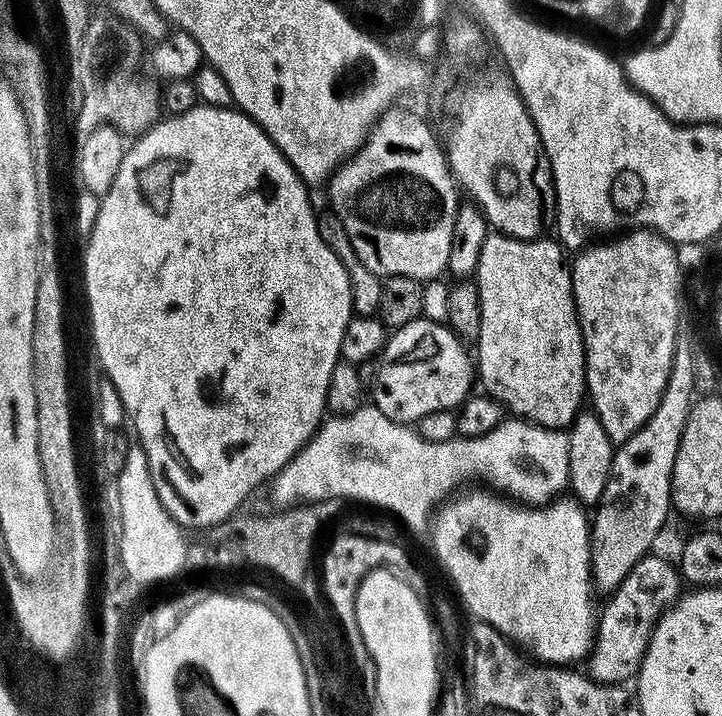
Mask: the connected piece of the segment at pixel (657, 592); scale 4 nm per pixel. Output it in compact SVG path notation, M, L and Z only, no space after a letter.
M656 555L643 556L637 562L634 570L622 578L616 591L607 597L608 605L599 613L596 638L586 660L586 672L600 684L623 685L635 677L644 661L654 626L660 621L661 614L681 595L682 577L677 565Z

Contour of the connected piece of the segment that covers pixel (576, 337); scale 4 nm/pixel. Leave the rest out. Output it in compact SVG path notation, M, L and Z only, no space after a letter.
M492 232L482 242L474 283L480 292L480 334L474 341L476 364L480 367L480 384L485 393L503 404L509 413L531 423L539 424L549 430L564 430L569 427L573 417L581 411L580 403L586 400L586 361L584 359L584 335L580 329L580 319L576 313L576 299L572 293L572 273L569 265L564 264L565 249L555 239L537 238L534 240L514 239L503 233Z

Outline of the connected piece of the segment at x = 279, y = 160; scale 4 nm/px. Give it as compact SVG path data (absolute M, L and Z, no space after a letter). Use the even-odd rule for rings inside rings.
M197 106L188 112L183 112L177 116L169 115L167 118L157 119L156 123L146 132L140 133L135 137L136 144L125 151L122 158L122 166L114 178L108 192L103 193L100 201L100 209L97 214L97 221L91 232L86 236L88 245L84 248L84 292L88 295L88 316L92 319L92 344L96 347L96 356L99 367L103 375L108 375L111 387L115 388L117 395L120 396L121 406L124 408L127 419L132 420L136 427L136 436L139 447L143 448L149 462L149 474L152 477L154 488L157 490L158 498L161 500L169 514L185 529L197 528L203 530L212 527L213 524L229 520L231 516L237 515L241 511L240 507L244 504L244 499L251 494L255 488L260 488L269 483L272 477L280 473L300 453L301 448L308 443L316 434L316 429L320 427L326 416L328 407L328 389L333 387L334 380L332 375L336 372L336 363L341 363L342 357L340 347L344 331L354 315L352 311L352 299L350 298L350 278L338 262L334 250L322 242L322 234L318 234L316 225L317 209L312 209L312 200L308 197L310 192L309 185L301 180L299 174L292 168L292 163L276 149L276 143L249 116L235 107L209 107Z

